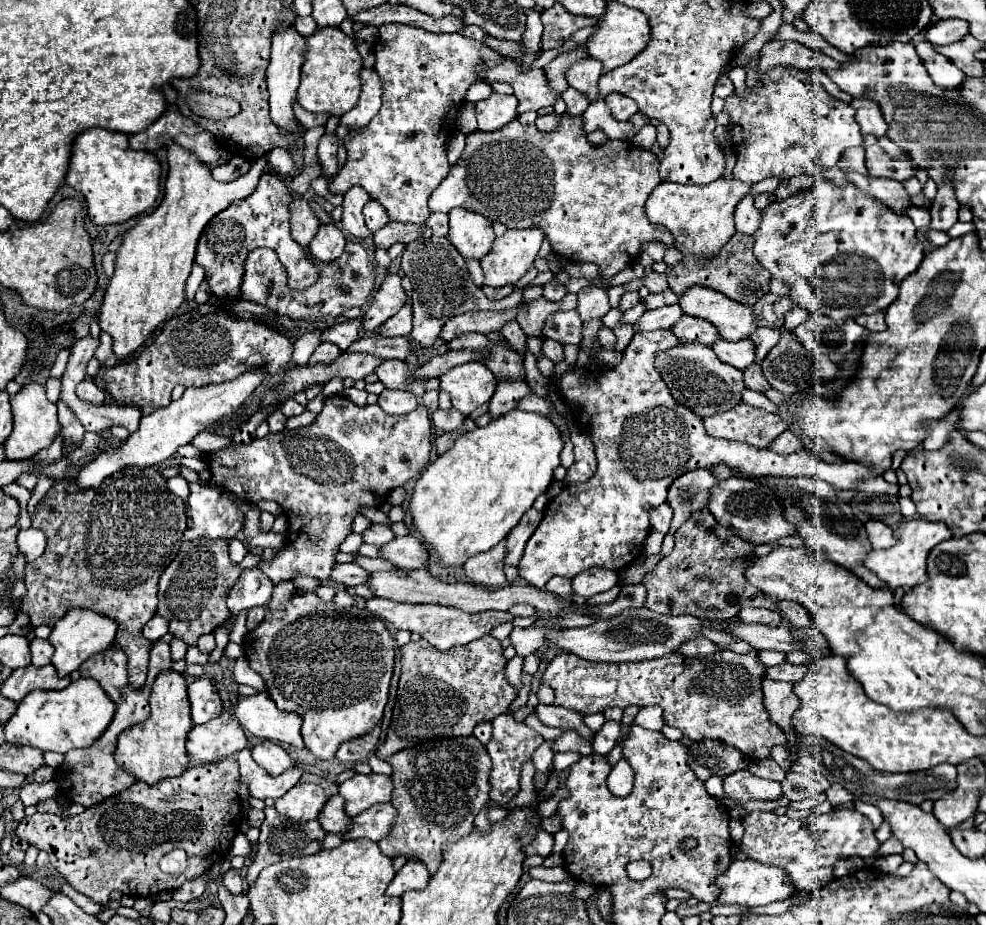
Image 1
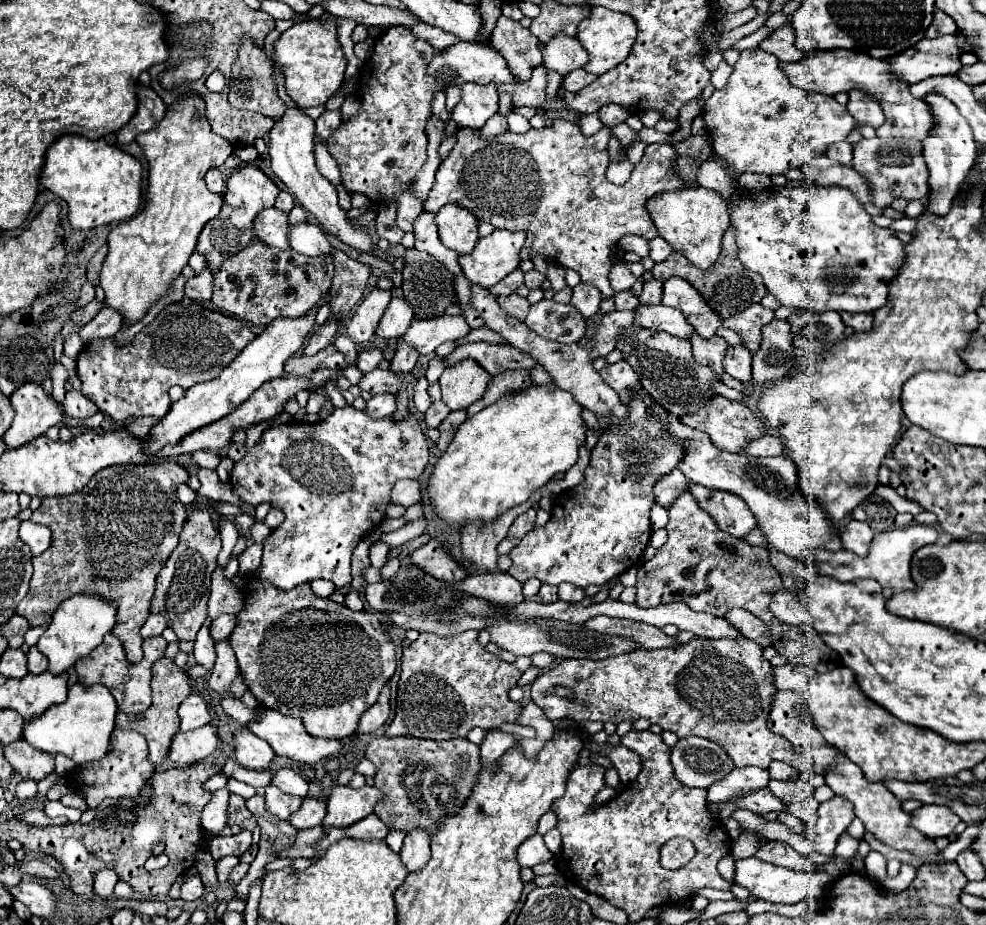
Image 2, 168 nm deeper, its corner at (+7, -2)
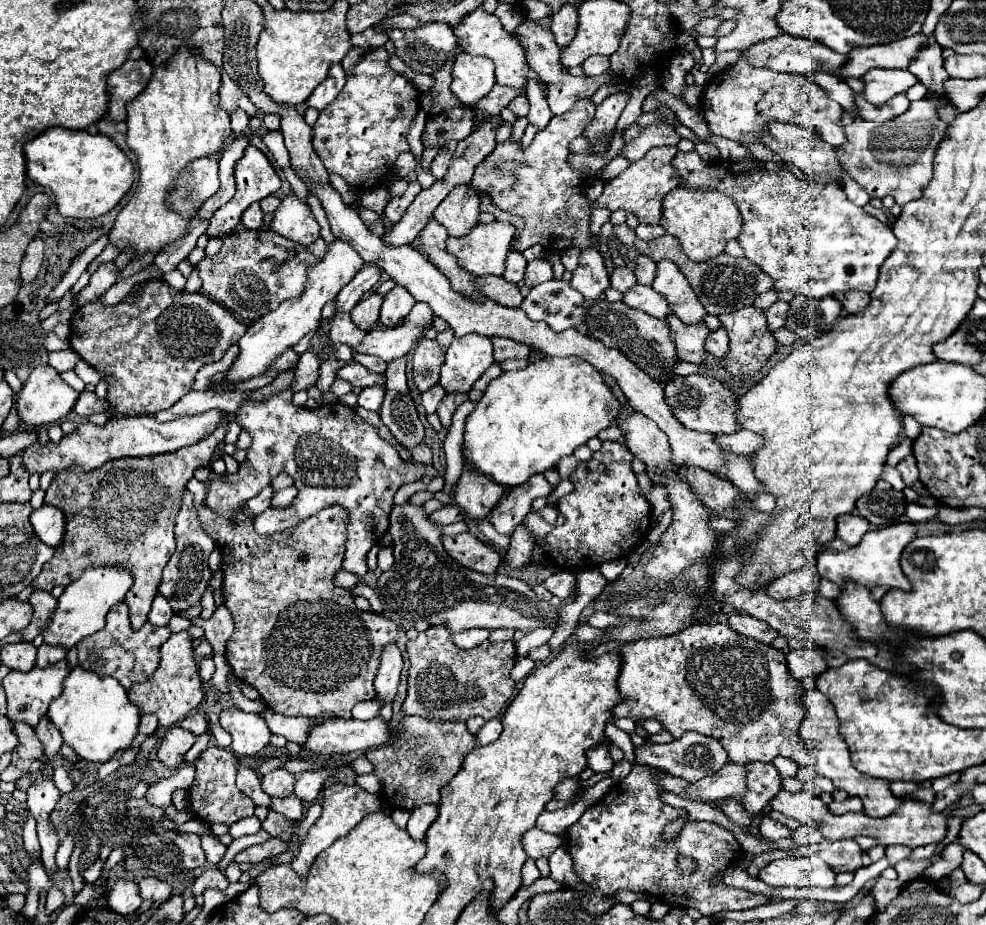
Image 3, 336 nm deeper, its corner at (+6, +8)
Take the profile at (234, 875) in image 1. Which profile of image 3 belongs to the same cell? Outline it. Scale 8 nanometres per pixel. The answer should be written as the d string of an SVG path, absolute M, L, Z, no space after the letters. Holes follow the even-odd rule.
M203 833L201 835L201 843L203 843L203 851L205 851L207 861L213 863L213 865L217 865L223 859L227 847L217 837L213 837L211 833Z

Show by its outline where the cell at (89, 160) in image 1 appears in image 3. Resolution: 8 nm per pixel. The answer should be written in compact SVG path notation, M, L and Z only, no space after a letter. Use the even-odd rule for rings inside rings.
M51 127L23 147L27 179L49 187L63 217L95 219L111 211L133 185L133 165L127 155L101 133Z

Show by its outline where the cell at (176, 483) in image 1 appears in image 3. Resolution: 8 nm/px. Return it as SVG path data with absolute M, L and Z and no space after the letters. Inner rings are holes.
M191 479L187 483L187 489L193 493L193 503L195 503L195 509L197 509L197 519L201 521L201 527L203 531L207 531L207 535L211 535L211 539L215 541L217 547L221 547L223 551L223 565L221 565L221 571L223 571L223 599L225 599L225 607L231 611L231 617L235 621L235 631L227 643L227 661L229 665L233 667L233 673L237 679L253 685L261 699L267 703L267 707L275 713L281 713L285 717L299 717L299 715L305 715L305 717L317 717L319 713L327 711L327 713L335 713L337 717L341 719L349 719L351 717L351 709L355 703L359 701L367 701L367 699L373 699L375 697L375 687L373 687L373 679L375 679L375 673L379 669L379 659L381 659L381 651L387 643L395 641L397 637L397 625L393 621L389 621L387 617L383 615L375 615L375 613L361 613L357 611L355 603L353 603L353 595L351 591L343 589L343 587L337 587L335 585L335 575L341 571L341 565L343 565L343 551L345 551L345 541L347 541L347 523L349 523L349 515L347 515L347 509L343 505L329 505L325 509L321 509L319 513L311 515L309 519L301 521L297 527L281 531L279 535L259 535L255 529L253 529L253 517L247 515L243 509L239 509L235 521L233 521L233 515L219 515L215 511L211 511L203 501L205 501L205 485L197 479ZM299 555L307 555L307 563L303 563L299 559Z

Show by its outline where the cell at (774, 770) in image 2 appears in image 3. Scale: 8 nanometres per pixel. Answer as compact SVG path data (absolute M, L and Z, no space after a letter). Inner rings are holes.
M777 757L777 759L773 761L773 765L775 765L775 769L779 771L779 775L781 775L783 779L787 779L787 777L795 777L795 773L797 773L797 763L791 761L791 759Z

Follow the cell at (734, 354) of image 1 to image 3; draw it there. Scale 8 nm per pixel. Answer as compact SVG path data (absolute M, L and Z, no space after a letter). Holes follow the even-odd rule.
M673 313L667 315L667 325L671 329L671 339L675 343L675 349L679 351L679 359L687 363L701 363L705 361L705 339L709 335L709 329L705 323L697 325L685 325L679 321Z

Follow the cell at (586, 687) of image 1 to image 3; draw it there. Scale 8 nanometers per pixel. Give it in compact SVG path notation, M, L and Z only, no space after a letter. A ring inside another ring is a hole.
M695 623L681 633L659 639L641 639L633 643L611 641L599 645L589 655L595 657L609 651L619 651L623 659L617 679L623 703L613 709L613 717L629 717L637 723L643 719L657 719L673 739L679 739L687 731L715 737L727 749L731 763L771 763L775 757L787 757L797 765L813 765L813 757L801 741L801 723L805 717L801 695L805 691L787 671L783 651L743 637L723 623Z

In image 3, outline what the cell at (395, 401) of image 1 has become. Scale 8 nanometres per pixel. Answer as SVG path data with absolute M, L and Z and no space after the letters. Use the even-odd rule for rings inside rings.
M377 383L377 385L371 385L371 387L361 389L361 393L357 395L357 403L363 409L379 411L379 407L383 403L383 397L385 397L385 385L383 383Z

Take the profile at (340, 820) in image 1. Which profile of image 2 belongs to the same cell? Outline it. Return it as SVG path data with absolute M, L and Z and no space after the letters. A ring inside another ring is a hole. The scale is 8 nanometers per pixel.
M304 799L302 807L290 817L296 829L310 829L322 825L326 817L326 799Z

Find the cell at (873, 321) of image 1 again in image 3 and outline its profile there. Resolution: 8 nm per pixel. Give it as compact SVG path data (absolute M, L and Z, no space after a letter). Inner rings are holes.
M845 291L845 293L837 293L835 297L841 301L841 305L845 307L847 313L857 313L857 311L865 309L871 301L869 293L865 293L865 291Z

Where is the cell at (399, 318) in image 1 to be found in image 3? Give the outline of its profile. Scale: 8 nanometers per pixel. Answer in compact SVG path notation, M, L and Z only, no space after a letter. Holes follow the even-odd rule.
M395 285L383 299L381 325L385 325L385 327L399 325L409 315L413 305L415 305L415 299L411 297L411 293L405 287Z

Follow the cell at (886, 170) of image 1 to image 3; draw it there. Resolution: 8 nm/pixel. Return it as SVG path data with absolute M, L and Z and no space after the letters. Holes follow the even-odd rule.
M913 101L907 113L889 119L885 123L853 119L845 125L847 141L837 147L839 163L847 167L847 173L871 195L883 199L891 195L897 205L905 205L913 199L919 199L921 189L931 179L931 157L935 155L937 145L943 141L947 123L935 115L935 107L923 101Z

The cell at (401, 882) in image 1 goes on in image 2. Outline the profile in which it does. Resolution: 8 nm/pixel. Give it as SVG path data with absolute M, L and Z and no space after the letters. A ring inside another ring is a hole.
M422 829L408 833L400 851L400 859L408 873L416 873L418 869L422 869L430 859L430 837Z

